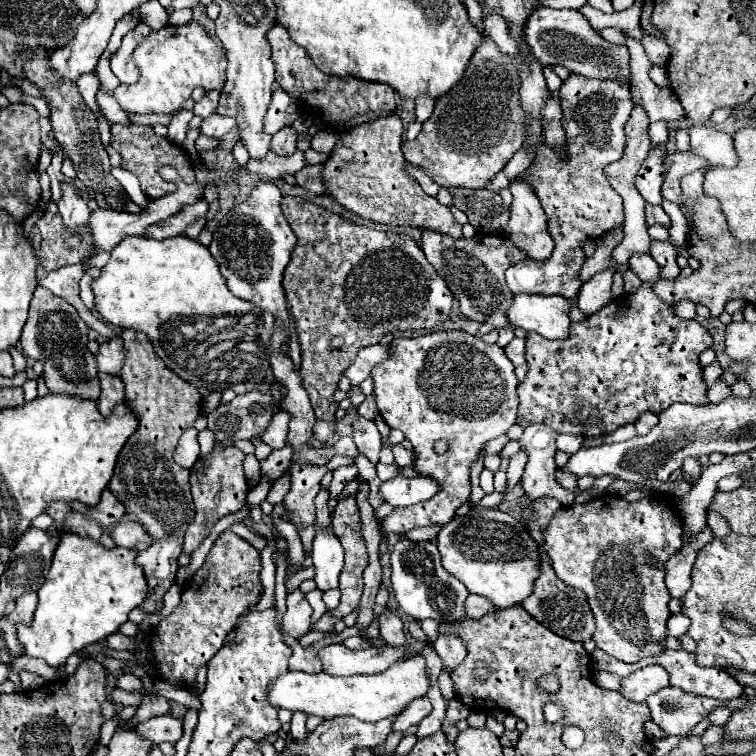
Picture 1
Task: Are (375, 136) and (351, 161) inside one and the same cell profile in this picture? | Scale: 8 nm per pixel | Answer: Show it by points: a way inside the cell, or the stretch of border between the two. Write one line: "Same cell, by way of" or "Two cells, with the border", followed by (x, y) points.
Same cell, by way of (369, 168)

